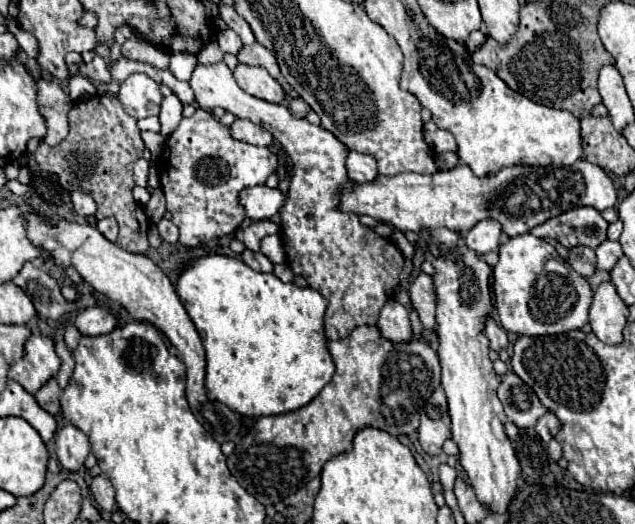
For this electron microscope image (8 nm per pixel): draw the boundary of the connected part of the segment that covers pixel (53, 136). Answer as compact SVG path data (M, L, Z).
M34 78L34 82L36 82L36 92L38 92L38 110L46 122L46 136L42 138L42 142L48 146L56 146L68 134L66 114L72 106L72 100L52 80Z

